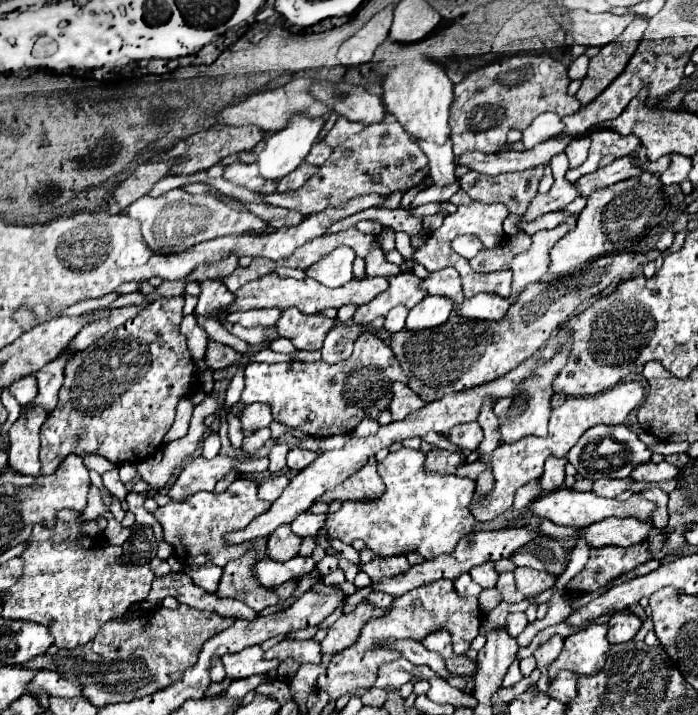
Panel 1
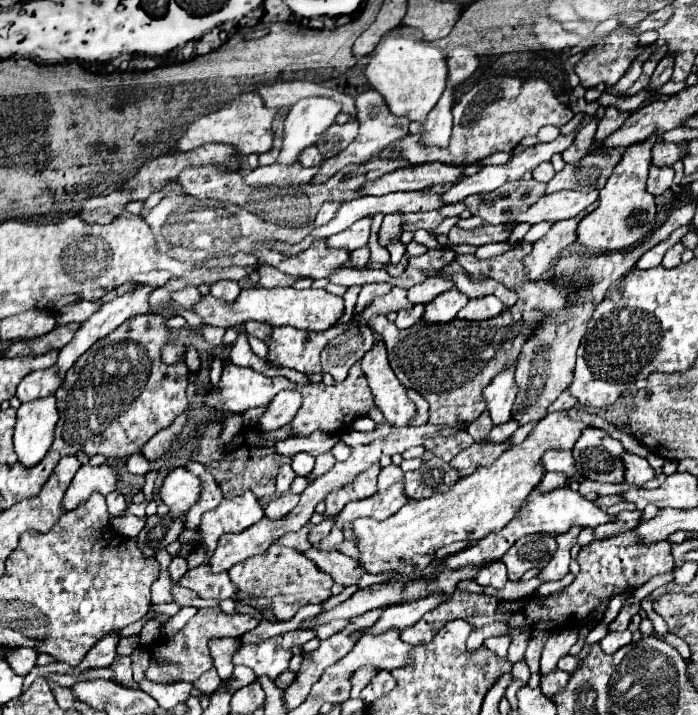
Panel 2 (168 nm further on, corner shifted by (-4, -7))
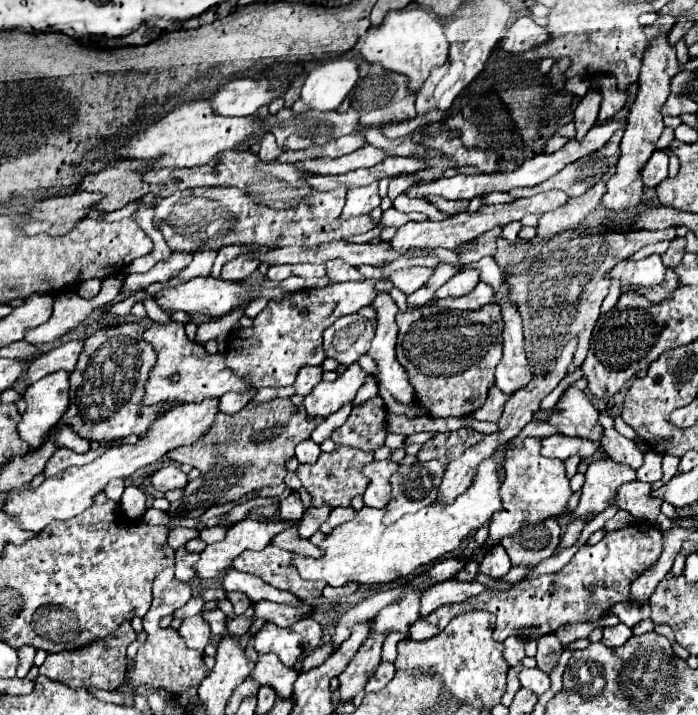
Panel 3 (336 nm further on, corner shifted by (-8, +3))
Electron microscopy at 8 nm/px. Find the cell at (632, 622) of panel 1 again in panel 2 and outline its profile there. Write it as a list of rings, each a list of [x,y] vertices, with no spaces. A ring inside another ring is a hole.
[[[627,629],[627,631],[621,631],[621,633],[607,633],[603,639],[601,639],[601,649],[605,651],[605,653],[615,653],[617,649],[621,649],[621,647],[625,647],[625,645],[629,645],[631,643],[631,631]]]

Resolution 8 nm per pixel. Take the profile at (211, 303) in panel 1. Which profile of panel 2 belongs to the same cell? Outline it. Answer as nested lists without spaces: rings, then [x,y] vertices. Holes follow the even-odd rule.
[[[217,281],[211,285],[211,293],[219,299],[225,299],[225,301],[233,301],[237,299],[237,295],[241,293],[241,287],[237,281]]]

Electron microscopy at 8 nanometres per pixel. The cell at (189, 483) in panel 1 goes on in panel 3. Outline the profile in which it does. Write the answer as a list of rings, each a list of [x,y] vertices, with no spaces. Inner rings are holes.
[[[165,465],[163,469],[159,469],[151,477],[153,487],[157,491],[161,491],[161,493],[165,493],[169,489],[183,489],[183,487],[187,487],[187,481],[189,481],[187,475],[179,467],[175,467],[175,465]]]

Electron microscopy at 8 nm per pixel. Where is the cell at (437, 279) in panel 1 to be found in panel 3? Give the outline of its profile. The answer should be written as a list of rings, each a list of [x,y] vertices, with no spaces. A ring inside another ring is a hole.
[[[409,267],[409,269],[395,271],[389,279],[405,295],[409,295],[409,293],[415,293],[417,289],[421,289],[421,285],[425,285],[425,281],[429,281],[431,275],[433,275],[433,269],[429,269],[429,267]]]

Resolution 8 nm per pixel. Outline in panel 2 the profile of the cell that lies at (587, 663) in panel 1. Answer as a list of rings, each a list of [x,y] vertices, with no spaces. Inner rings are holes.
[[[583,647],[583,651],[577,655],[577,657],[571,657],[571,655],[565,655],[559,663],[557,663],[557,667],[561,669],[561,671],[567,671],[567,673],[571,673],[573,671],[573,667],[577,667],[577,663],[585,657],[585,653],[589,651],[589,647]]]

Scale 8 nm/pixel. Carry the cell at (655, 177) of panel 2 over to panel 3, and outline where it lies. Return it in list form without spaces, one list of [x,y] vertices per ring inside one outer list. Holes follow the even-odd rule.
[[[655,151],[647,165],[643,167],[643,183],[645,187],[657,187],[663,179],[667,179],[667,165],[669,157],[665,151]]]

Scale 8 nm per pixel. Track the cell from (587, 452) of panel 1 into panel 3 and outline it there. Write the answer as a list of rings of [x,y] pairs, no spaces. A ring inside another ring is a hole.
[[[567,389],[555,407],[559,409],[559,413],[551,415],[547,421],[551,421],[563,435],[601,441],[603,429],[597,421],[599,411],[591,405],[583,391]]]

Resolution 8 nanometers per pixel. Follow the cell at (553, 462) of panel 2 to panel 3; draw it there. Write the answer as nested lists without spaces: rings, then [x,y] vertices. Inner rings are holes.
[[[553,435],[543,439],[543,449],[541,453],[545,457],[553,457],[553,459],[561,459],[565,461],[571,455],[579,455],[581,459],[591,457],[597,451],[599,443],[593,441],[585,441],[579,437],[565,437],[565,435]]]

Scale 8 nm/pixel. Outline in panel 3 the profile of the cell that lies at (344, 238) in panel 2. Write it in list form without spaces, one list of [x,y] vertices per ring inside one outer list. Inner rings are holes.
[[[377,185],[353,187],[353,189],[347,191],[347,203],[343,207],[341,219],[369,215],[375,207],[379,207],[379,203],[381,203],[381,197],[379,197],[379,191],[377,191]]]

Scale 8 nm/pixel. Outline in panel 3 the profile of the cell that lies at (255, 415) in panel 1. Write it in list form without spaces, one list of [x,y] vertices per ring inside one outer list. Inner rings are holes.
[[[303,367],[293,383],[293,389],[297,395],[307,397],[311,393],[311,389],[321,381],[321,367]]]

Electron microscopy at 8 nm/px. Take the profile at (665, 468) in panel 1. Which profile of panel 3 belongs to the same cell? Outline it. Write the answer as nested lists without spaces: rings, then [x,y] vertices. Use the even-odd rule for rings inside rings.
[[[603,411],[599,417],[599,423],[603,425],[605,437],[601,441],[603,451],[617,463],[625,463],[631,469],[639,469],[643,465],[643,451],[639,451],[639,447],[635,445],[635,441],[625,439],[621,433],[615,431],[613,427],[613,419]]]

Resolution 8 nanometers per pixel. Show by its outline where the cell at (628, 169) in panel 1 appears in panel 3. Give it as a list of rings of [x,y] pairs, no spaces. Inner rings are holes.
[[[547,191],[547,193],[539,193],[539,195],[533,195],[529,199],[515,199],[513,203],[505,203],[505,205],[483,205],[479,207],[479,211],[475,213],[459,213],[447,221],[410,221],[407,225],[399,227],[397,235],[389,241],[393,245],[393,249],[397,251],[407,251],[411,247],[419,247],[419,249],[425,249],[425,247],[443,247],[443,249],[457,249],[457,245],[461,243],[469,243],[473,239],[477,239],[479,235],[491,231],[493,227],[505,227],[507,223],[511,221],[521,221],[525,215],[529,213],[547,213],[547,211],[553,211],[561,205],[565,205],[569,201],[569,195],[561,193],[561,191]]]

